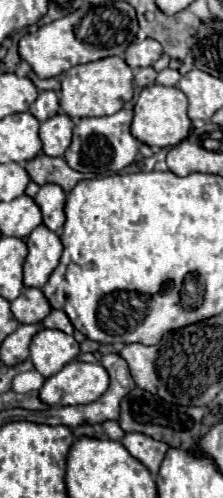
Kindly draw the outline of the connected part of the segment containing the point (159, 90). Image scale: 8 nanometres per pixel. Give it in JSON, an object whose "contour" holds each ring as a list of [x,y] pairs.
{"contour":[[[160,84],[146,86],[136,104],[134,104],[134,120],[132,120],[132,136],[152,148],[170,148],[182,142],[190,132],[190,118],[186,114],[188,100],[182,90],[168,88]]]}

